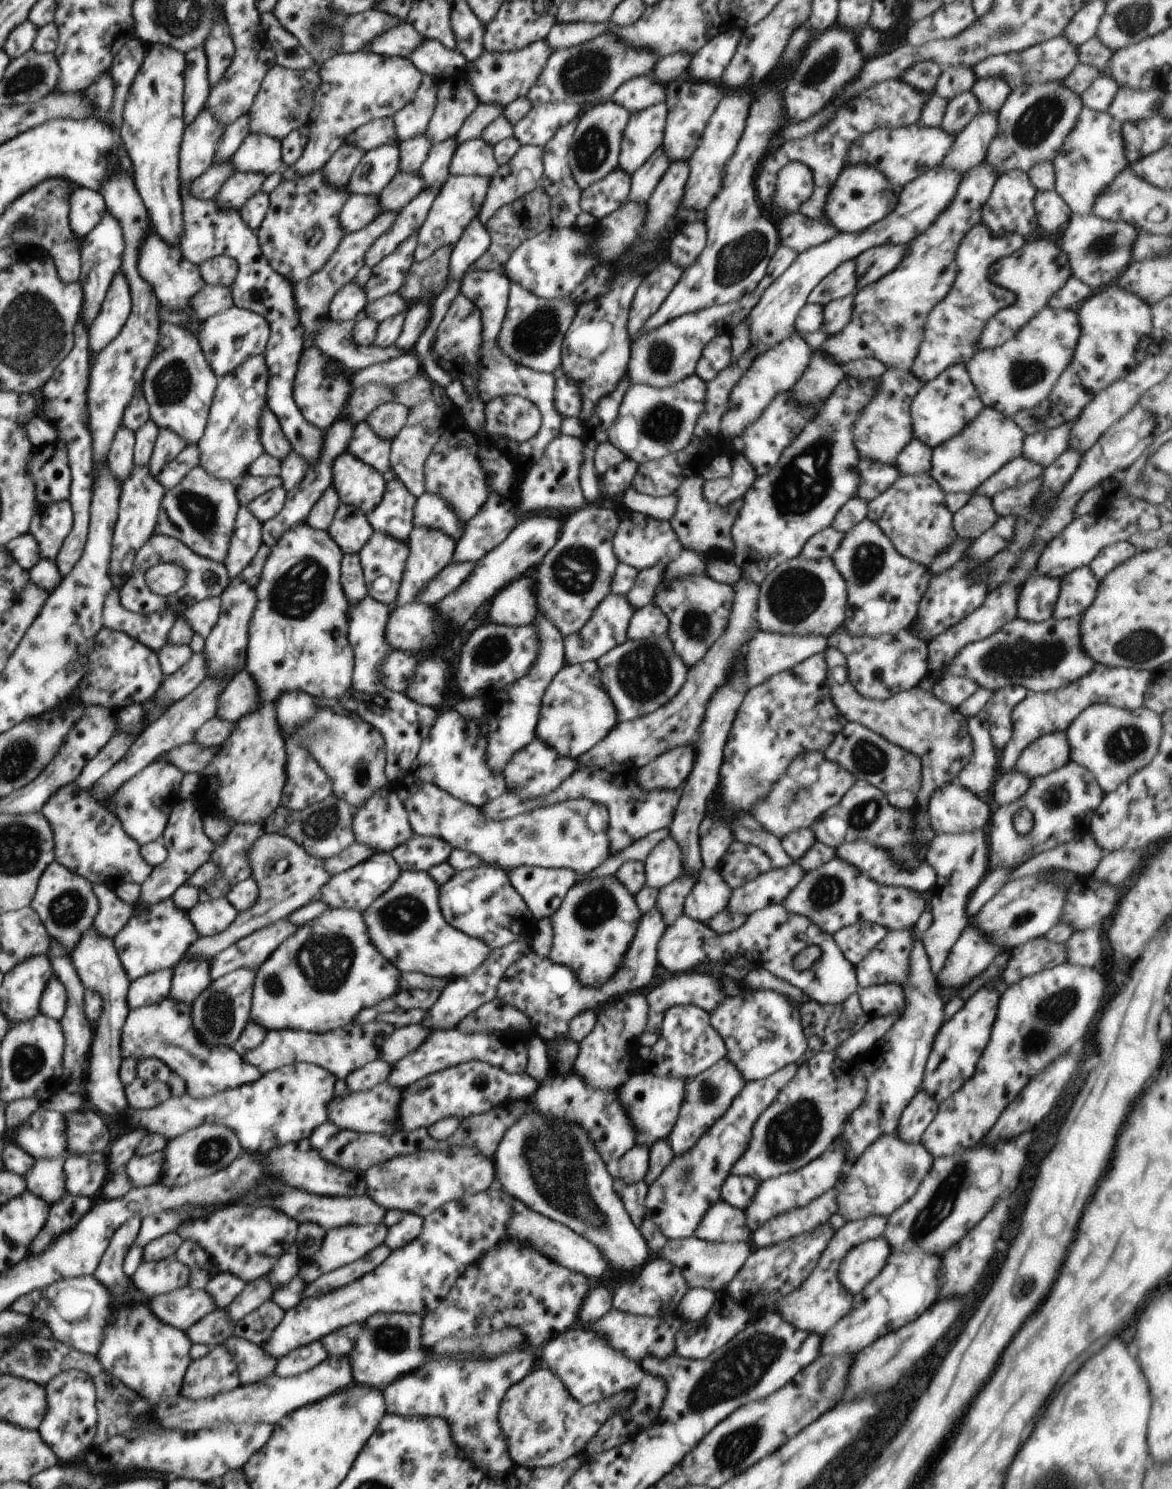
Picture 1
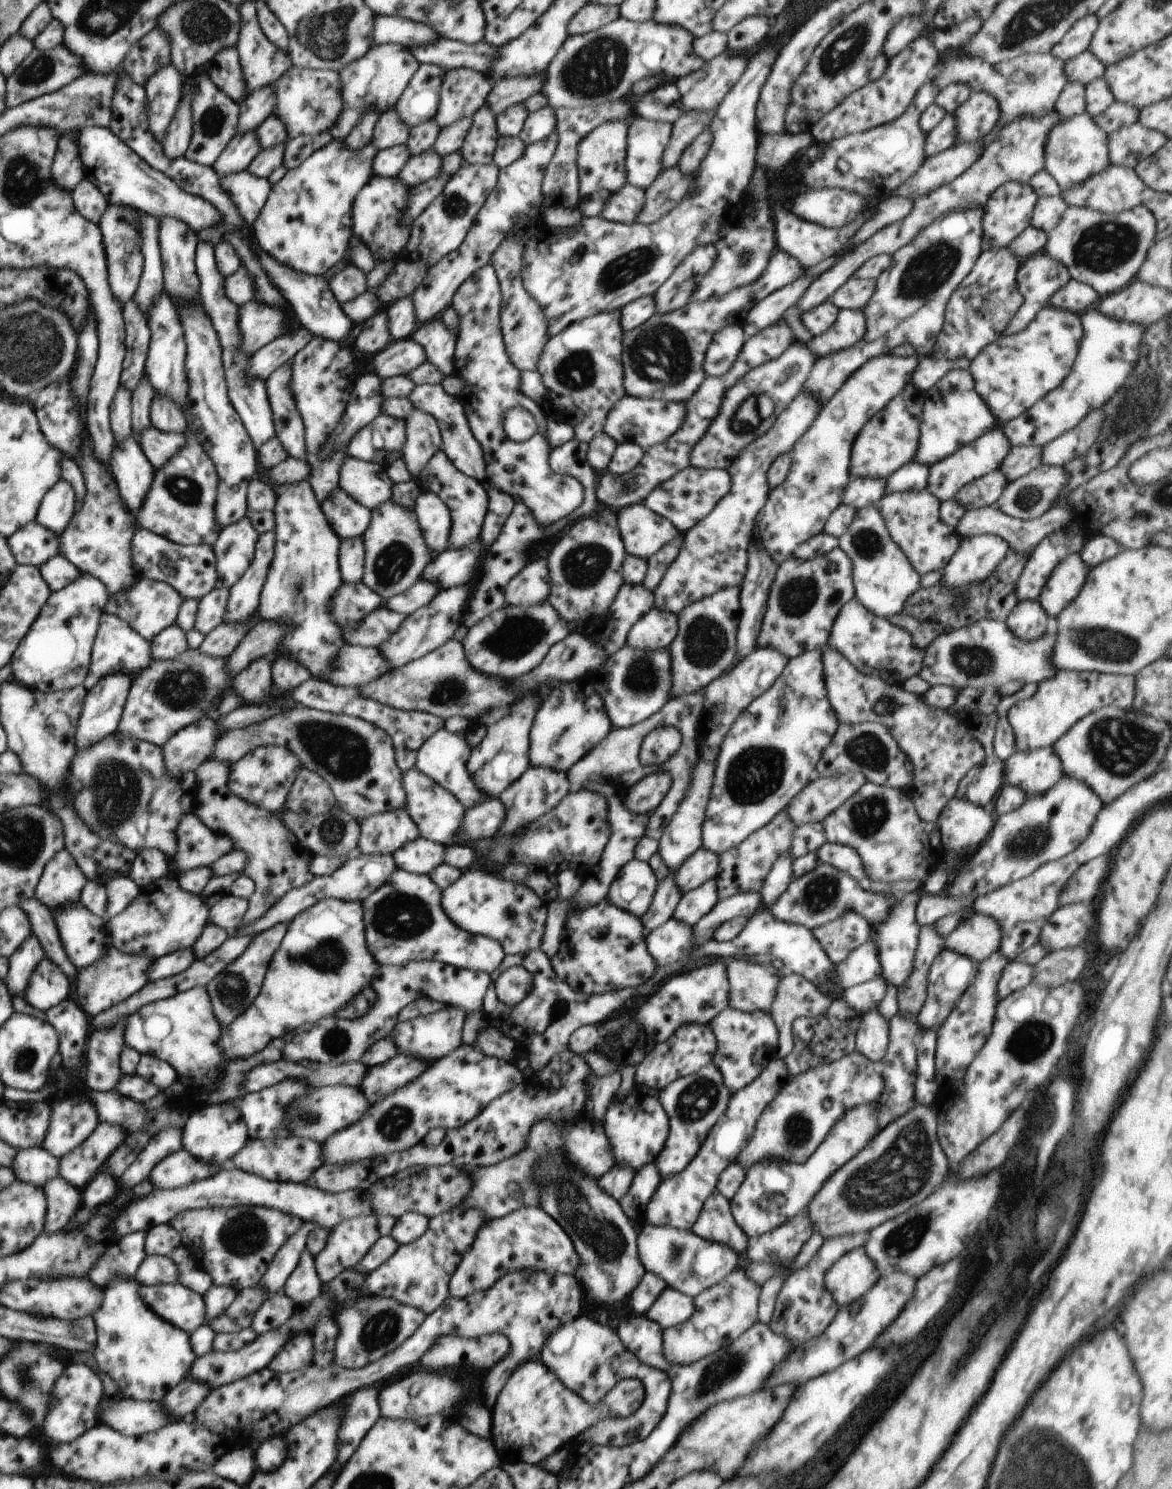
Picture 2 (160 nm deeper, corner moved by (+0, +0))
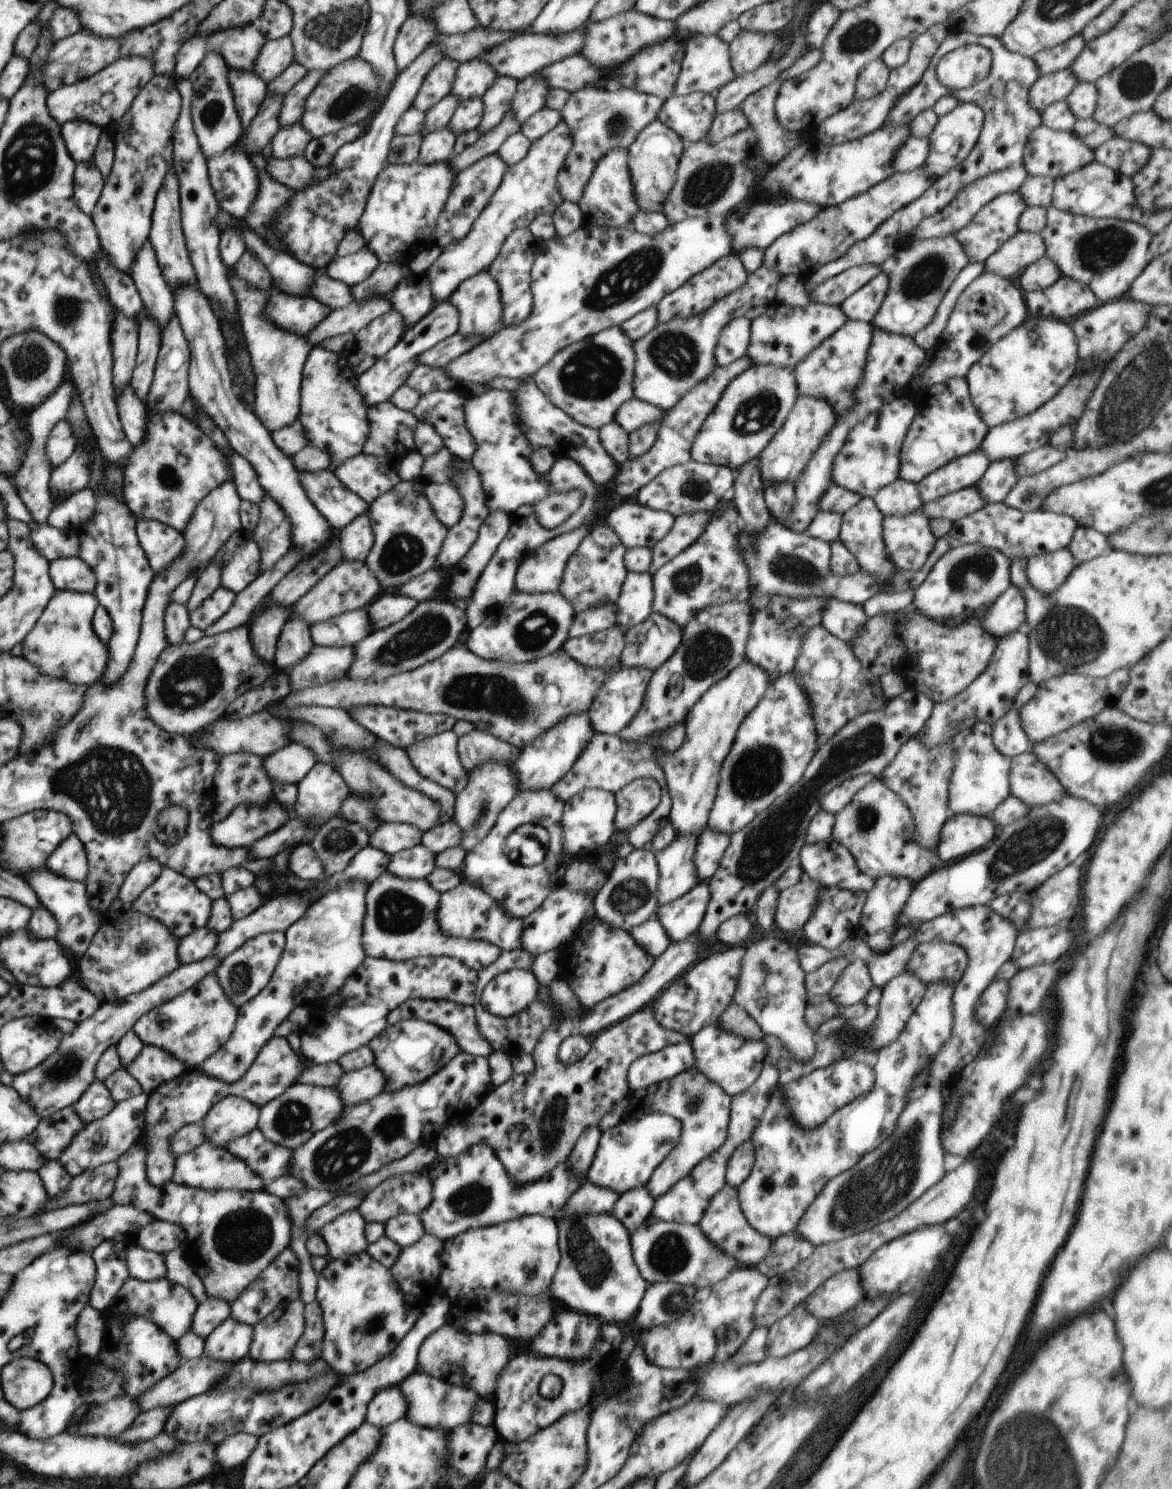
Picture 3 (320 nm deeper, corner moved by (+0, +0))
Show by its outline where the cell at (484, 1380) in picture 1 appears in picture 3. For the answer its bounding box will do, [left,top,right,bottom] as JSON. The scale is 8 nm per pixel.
[366,1386,406,1428]

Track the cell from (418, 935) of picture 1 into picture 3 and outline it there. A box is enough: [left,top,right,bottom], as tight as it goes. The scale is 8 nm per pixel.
[362,873,501,972]

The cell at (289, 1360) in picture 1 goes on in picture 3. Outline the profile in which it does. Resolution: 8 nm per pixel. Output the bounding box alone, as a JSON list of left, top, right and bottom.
[249,1298,305,1362]

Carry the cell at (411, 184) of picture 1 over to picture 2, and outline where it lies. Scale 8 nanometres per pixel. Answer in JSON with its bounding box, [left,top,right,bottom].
[399,149,443,188]

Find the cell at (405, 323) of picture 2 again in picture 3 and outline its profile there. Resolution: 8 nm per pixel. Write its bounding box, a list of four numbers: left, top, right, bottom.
[389,270,435,326]

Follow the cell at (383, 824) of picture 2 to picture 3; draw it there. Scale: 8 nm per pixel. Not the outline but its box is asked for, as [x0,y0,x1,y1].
[369,822,421,855]

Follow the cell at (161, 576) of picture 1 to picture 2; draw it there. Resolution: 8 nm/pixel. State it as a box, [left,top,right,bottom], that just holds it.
[104,578,183,643]

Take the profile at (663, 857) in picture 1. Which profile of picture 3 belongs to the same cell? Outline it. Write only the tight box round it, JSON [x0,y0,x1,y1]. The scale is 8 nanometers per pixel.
[647,660,769,837]

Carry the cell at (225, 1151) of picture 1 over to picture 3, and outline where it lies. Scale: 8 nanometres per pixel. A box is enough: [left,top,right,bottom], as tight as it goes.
[200,1097,261,1147]

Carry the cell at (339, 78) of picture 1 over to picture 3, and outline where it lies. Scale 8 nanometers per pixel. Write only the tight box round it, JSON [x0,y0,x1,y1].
[393,15,440,72]

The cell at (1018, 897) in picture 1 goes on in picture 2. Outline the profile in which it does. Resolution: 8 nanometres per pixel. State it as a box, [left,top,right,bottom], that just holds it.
[945,914,1000,961]

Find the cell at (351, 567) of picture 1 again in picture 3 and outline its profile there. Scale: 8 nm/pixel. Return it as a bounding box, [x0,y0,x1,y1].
[341,510,374,560]

